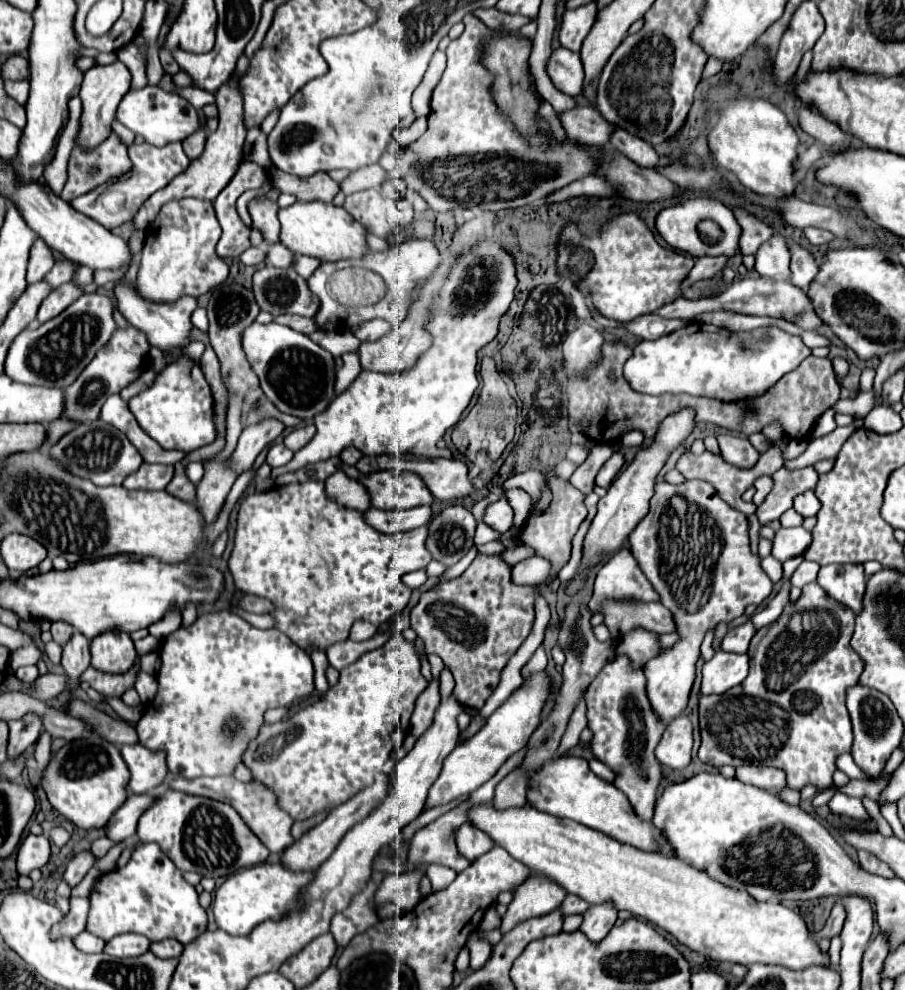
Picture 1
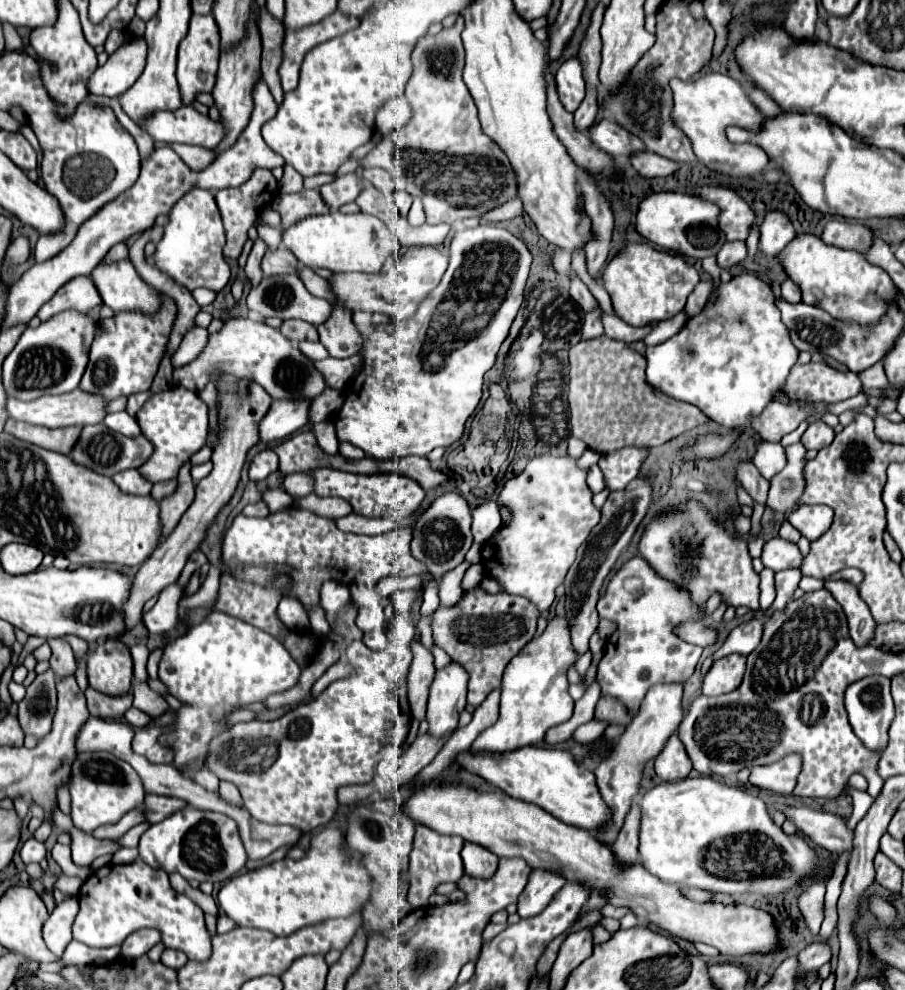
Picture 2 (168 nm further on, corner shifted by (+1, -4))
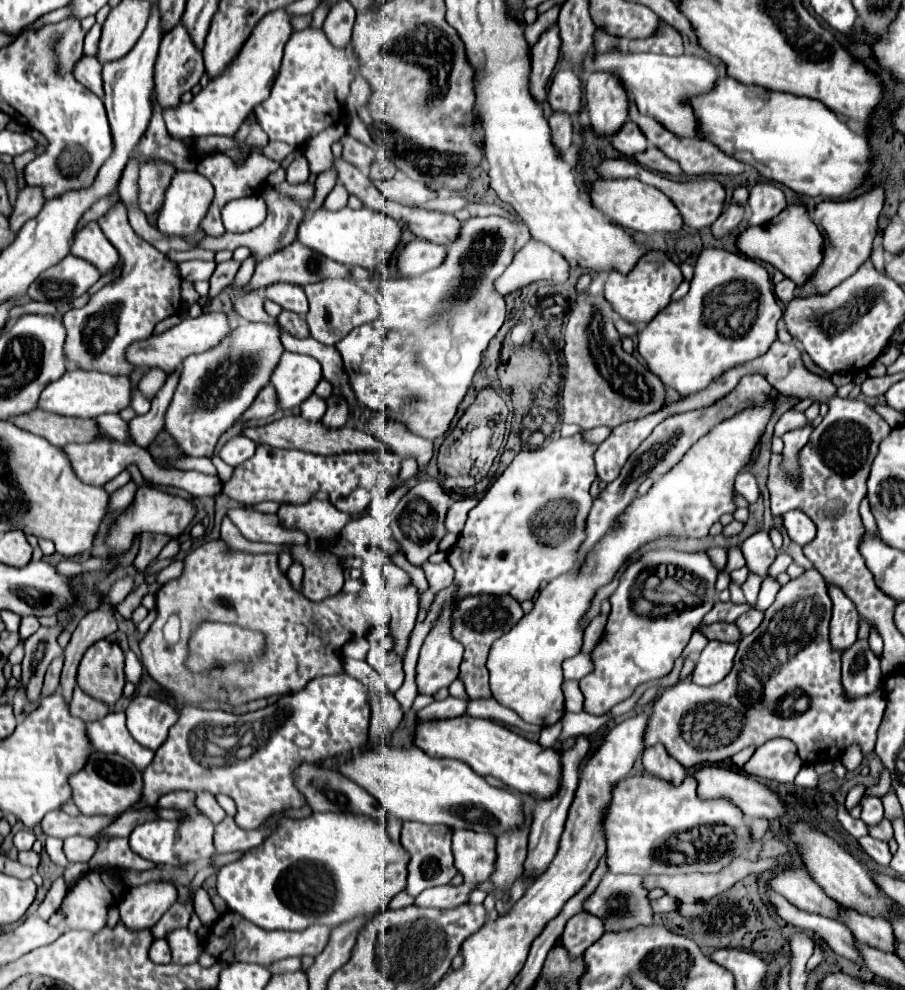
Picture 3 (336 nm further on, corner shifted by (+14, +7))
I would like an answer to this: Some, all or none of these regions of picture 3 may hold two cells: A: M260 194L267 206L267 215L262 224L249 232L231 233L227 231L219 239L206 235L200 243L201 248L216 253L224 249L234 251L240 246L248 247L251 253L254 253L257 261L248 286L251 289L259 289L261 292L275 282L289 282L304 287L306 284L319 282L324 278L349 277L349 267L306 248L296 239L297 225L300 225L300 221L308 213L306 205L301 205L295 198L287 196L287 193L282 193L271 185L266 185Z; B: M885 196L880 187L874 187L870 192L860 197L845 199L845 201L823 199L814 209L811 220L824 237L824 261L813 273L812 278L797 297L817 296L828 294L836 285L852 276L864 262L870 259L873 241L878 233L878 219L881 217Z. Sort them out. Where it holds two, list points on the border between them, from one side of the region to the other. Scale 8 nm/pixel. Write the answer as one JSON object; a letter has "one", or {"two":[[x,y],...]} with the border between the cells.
{"A":{"two":[[295,239],[281,248],[262,256],[257,261]]},"B":"one"}

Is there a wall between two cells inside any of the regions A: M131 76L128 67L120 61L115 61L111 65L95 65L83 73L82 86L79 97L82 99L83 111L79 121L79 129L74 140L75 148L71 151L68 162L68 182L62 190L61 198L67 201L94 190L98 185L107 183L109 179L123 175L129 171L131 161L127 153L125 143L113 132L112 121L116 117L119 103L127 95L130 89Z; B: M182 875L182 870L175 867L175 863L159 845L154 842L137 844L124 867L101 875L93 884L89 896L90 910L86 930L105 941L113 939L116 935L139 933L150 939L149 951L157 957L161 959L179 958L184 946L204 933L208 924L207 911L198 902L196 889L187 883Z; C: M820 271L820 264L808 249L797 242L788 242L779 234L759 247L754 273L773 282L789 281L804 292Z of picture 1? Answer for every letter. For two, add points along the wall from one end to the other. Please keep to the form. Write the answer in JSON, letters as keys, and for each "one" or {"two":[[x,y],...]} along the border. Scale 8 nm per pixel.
{"A":{"two":[[112,131],[100,144],[89,151],[75,148]]},"B":{"two":[[151,942],[168,937],[175,938],[184,945]]},"C":{"two":[[787,243],[790,254],[789,280]]}}

